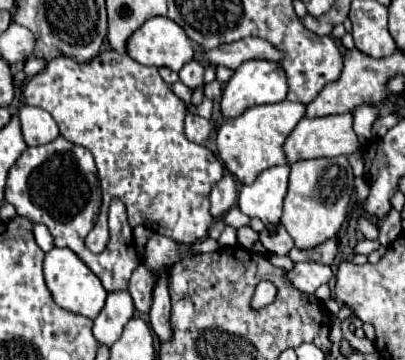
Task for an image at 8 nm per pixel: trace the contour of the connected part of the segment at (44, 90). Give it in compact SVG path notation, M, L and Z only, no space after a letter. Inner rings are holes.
M117 51L99 53L87 63L77 63L75 59L61 55L49 61L41 73L29 79L23 89L23 97L27 105L49 111L59 125L59 133L67 141L87 147L95 157L99 183L103 189L103 205L95 227L85 239L89 251L101 253L109 243L107 215L111 199L125 203L131 227L143 225L159 235L189 245L207 237L207 231L213 225L213 217L209 213L209 191L223 177L223 165L213 151L187 141L183 133L185 105L161 79L157 67L135 63L135 59L129 55L119 55Z

